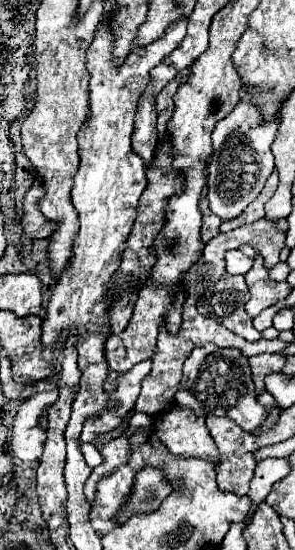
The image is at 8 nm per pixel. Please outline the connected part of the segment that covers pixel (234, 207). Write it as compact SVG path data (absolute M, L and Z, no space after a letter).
M249 93L221 123L217 123L213 131L215 153L211 157L207 175L207 199L211 211L223 221L239 217L245 207L255 201L257 193L261 193L265 181L273 173L275 165L271 155L271 143L277 135L277 129L279 121L261 121L259 109L249 103Z

